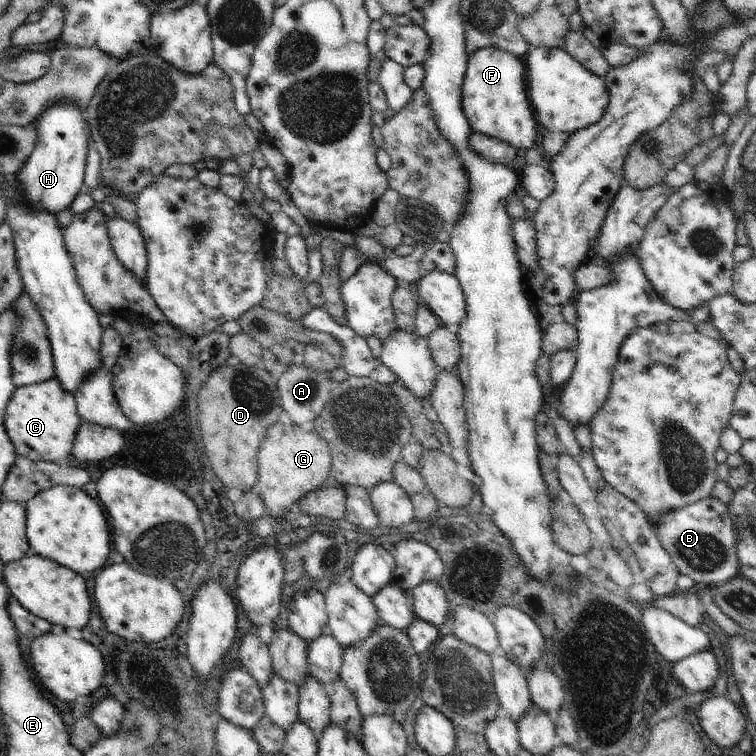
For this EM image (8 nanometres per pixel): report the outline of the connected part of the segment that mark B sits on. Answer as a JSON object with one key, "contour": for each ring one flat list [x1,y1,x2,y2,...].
{"contour":[[708,497,678,508,676,512,666,512,660,522,653,526,662,548,668,552,679,574,690,576,697,587,719,586,740,576,740,562,737,554,733,514,727,505]]}

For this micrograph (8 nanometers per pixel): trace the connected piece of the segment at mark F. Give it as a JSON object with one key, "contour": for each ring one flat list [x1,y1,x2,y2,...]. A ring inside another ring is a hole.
{"contour":[[483,48,469,56,462,84,462,110,473,133,484,134,484,136,502,140,506,144,512,144,512,148,516,148,517,151,532,147,536,136,540,136,542,132,528,96,526,76,524,58,518,58,516,54,504,52,499,48]]}

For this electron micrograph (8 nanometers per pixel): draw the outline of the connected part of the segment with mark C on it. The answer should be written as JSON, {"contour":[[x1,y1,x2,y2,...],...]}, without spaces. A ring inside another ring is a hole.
{"contour":[[56,377,43,383,16,388,8,401,4,426,19,456,30,460,58,462,71,454,73,442,81,425,73,394,66,392]]}

